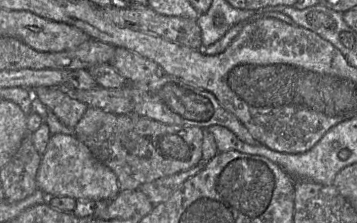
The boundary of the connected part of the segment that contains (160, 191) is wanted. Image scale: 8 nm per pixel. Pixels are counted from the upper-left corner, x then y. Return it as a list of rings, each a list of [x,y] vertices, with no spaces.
[[[201,160],[196,166],[177,173],[175,175],[162,177],[151,183],[141,185],[138,190],[143,192],[150,202],[155,206],[167,200],[186,180],[201,171],[209,161]]]

